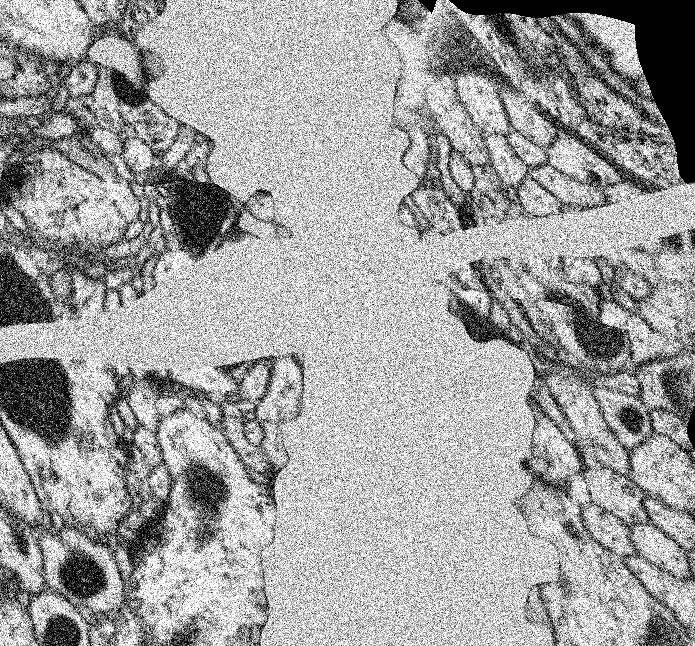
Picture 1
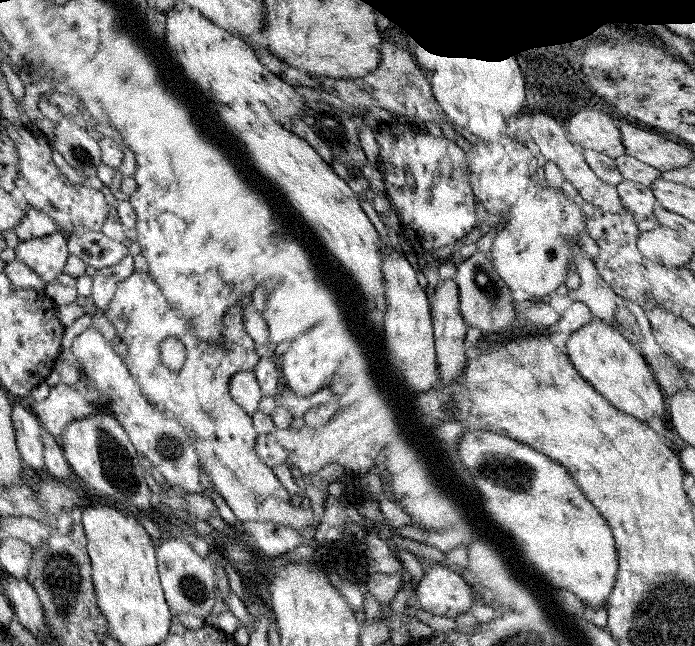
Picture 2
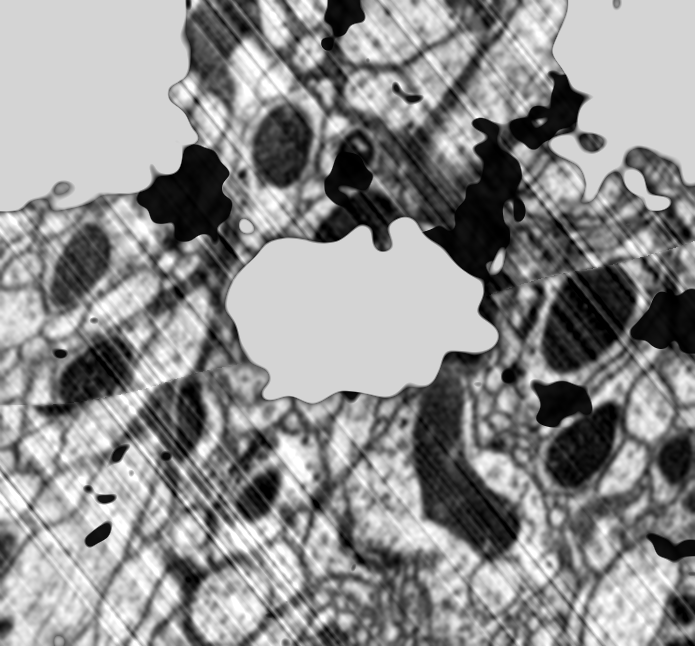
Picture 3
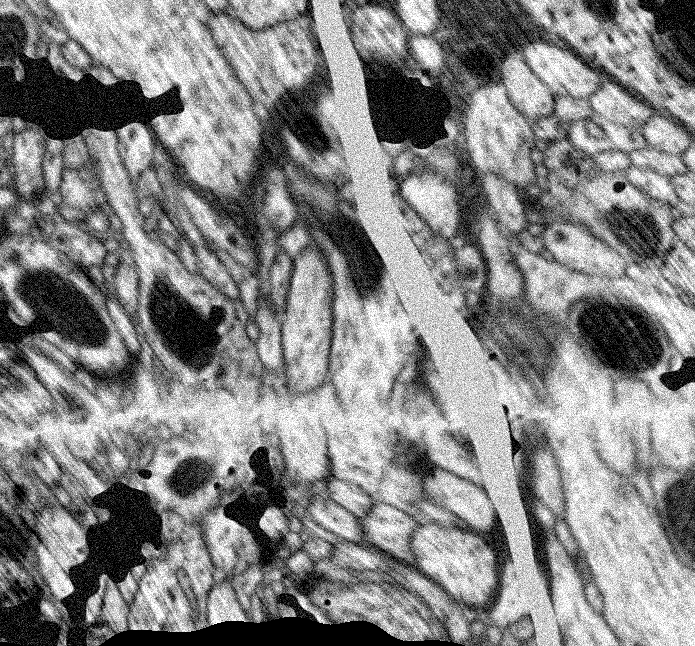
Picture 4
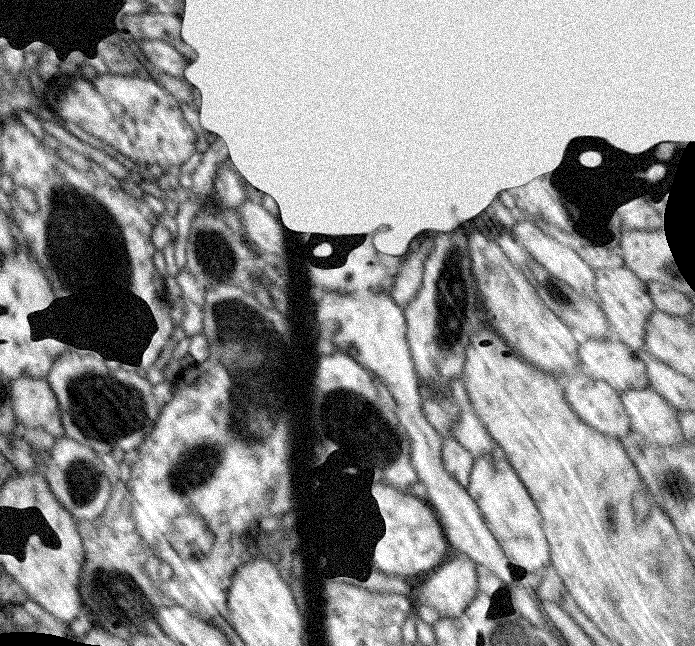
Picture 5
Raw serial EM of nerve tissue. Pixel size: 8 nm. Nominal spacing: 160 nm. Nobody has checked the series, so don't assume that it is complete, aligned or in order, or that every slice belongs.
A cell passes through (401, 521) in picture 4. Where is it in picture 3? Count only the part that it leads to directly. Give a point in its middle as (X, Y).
(281, 562)

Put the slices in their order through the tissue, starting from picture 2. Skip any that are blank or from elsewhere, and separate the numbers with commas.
2, 1, 5, 3, 4

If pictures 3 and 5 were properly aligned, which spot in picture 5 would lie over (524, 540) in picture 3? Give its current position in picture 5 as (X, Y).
(159, 489)

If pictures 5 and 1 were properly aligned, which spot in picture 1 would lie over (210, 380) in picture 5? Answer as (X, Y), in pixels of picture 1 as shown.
(160, 541)

